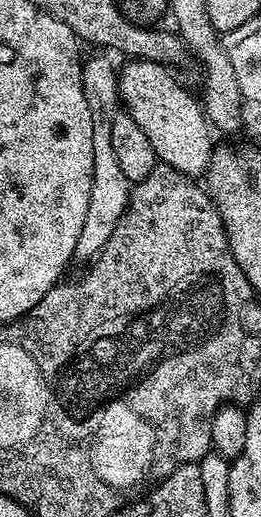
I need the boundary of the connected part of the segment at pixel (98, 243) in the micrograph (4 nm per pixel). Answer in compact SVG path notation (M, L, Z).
M97 52L94 58L86 57L81 67L81 79L83 80L83 96L87 96L87 104L91 108L91 156L93 157L93 175L91 176L91 200L87 208L87 220L83 220L83 232L79 232L79 244L77 245L76 257L78 259L92 260L97 257L97 253L111 240L111 232L115 232L115 224L125 214L125 209L129 206L129 196L131 193L131 183L127 176L123 176L123 171L119 168L119 160L115 156L115 151L111 148L111 120L119 112L119 95L117 93L117 80L119 77L118 67L113 67L113 62L109 58L104 58L104 53Z

